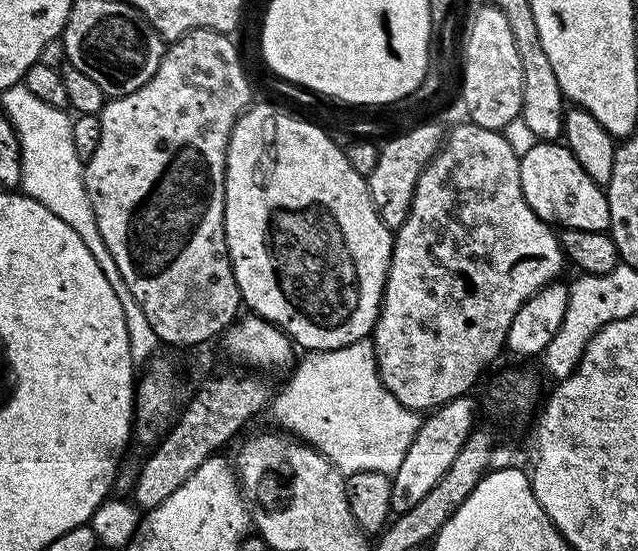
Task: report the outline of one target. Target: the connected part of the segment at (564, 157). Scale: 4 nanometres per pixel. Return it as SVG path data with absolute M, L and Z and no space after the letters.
M536 142L520 157L519 179L527 205L544 222L562 229L607 232L610 223L607 194L590 179L566 145Z

